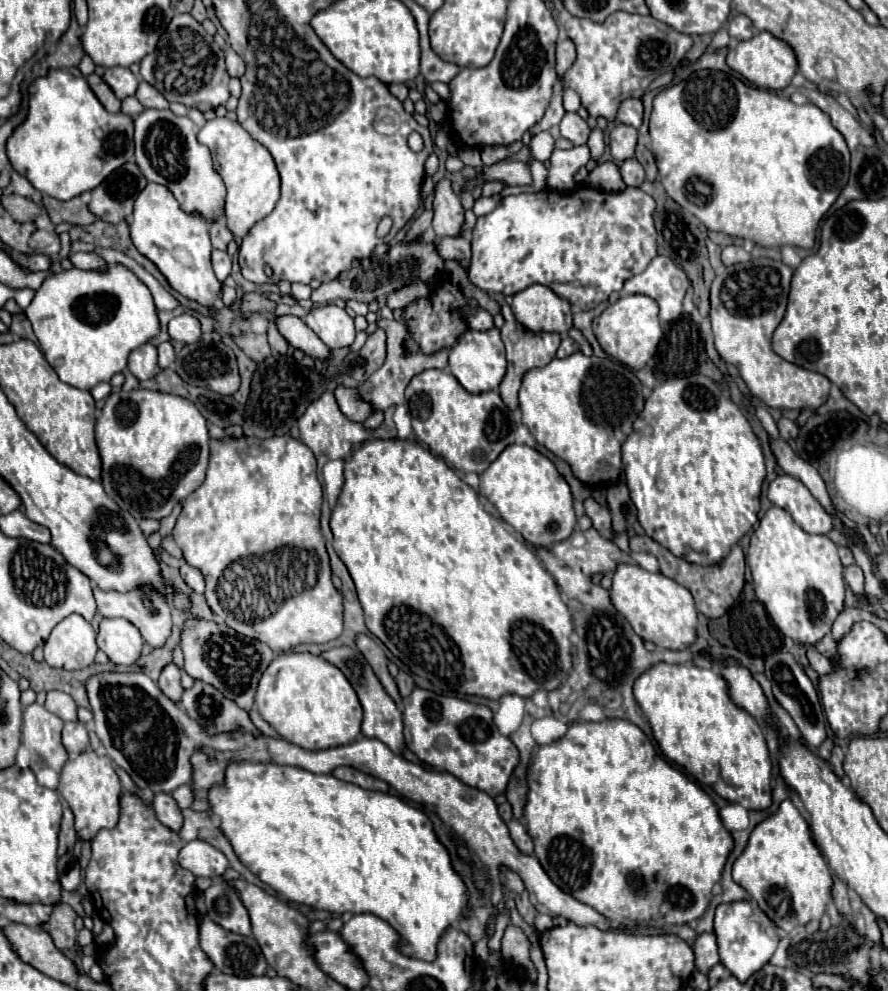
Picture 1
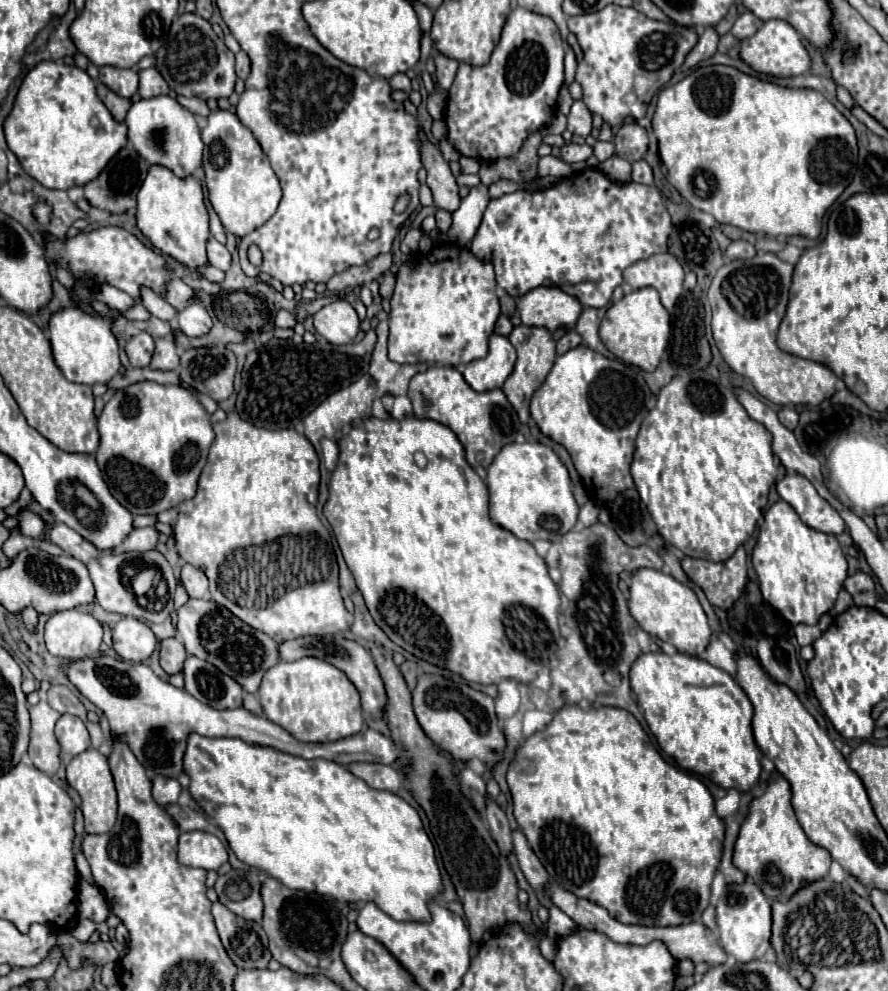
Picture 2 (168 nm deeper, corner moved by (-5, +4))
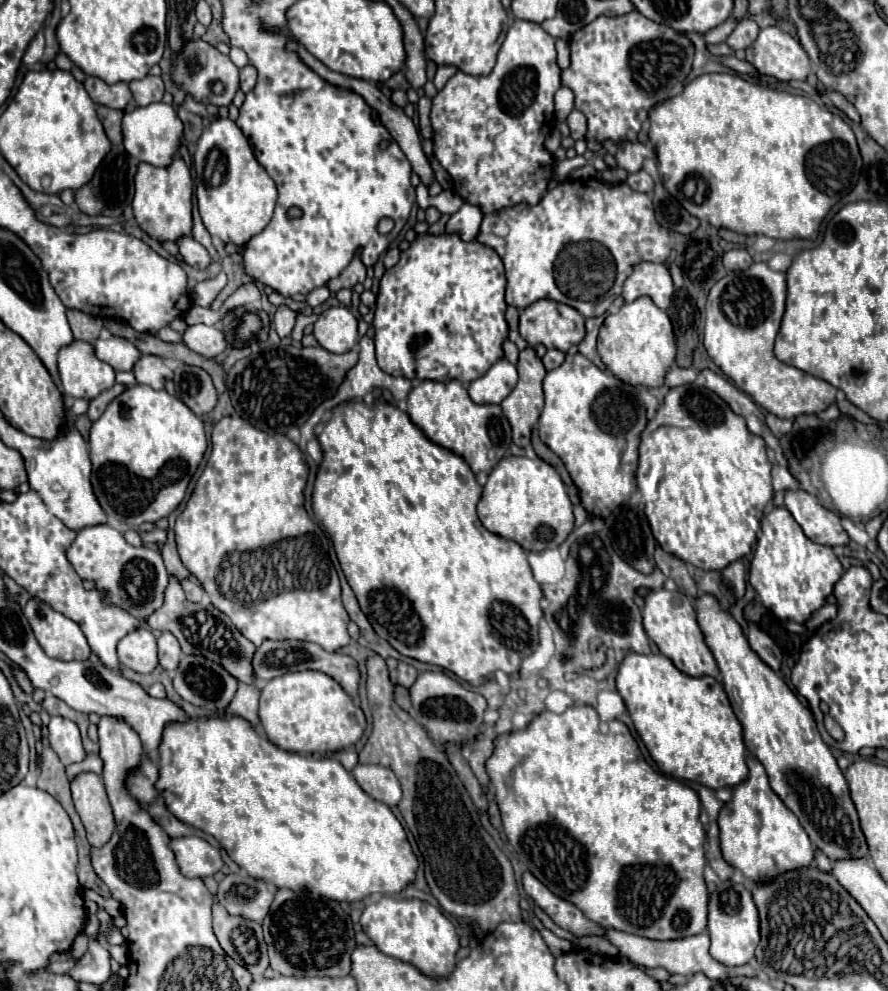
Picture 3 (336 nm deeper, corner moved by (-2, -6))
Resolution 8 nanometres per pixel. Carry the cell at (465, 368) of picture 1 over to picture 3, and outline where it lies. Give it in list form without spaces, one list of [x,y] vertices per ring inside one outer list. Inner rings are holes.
[[[501,358],[495,362],[489,372],[469,384],[469,396],[477,404],[501,404],[501,400],[515,388],[517,368]]]

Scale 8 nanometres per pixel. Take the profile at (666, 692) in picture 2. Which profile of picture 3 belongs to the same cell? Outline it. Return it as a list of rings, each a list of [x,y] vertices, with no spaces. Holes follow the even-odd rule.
[[[629,652],[619,664],[619,672],[615,678],[617,692],[621,694],[627,712],[635,724],[637,734],[641,736],[645,748],[649,750],[655,764],[661,772],[681,778],[681,780],[697,780],[707,788],[733,788],[747,778],[747,762],[745,762],[745,744],[743,744],[743,726],[737,720],[723,686],[711,678],[691,678],[679,672],[673,662],[663,654],[637,654]]]

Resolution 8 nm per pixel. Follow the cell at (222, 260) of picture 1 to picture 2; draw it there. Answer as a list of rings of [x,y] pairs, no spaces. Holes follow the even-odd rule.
[[[208,238],[208,262],[220,270],[230,270],[232,264],[232,254],[224,244],[220,244],[216,238]]]

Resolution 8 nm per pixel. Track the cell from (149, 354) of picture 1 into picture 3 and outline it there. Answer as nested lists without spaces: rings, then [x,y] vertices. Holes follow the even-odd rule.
[[[109,338],[109,340],[95,340],[93,352],[99,360],[107,362],[113,370],[131,370],[135,360],[141,356],[141,352],[125,338]]]

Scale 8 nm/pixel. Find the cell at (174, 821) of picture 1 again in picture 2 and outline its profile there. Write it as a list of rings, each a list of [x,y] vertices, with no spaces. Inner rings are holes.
[[[154,778],[152,782],[152,796],[160,806],[168,806],[168,804],[176,804],[178,796],[182,792],[182,786],[178,780],[172,778]]]

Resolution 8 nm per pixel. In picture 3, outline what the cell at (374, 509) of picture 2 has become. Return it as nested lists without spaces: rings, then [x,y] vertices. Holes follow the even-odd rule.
[[[381,398],[375,400],[373,406],[367,406],[361,400],[351,400],[351,402],[339,404],[337,408],[331,410],[331,418],[325,422],[325,428],[317,436],[317,440],[323,450],[323,460],[319,464],[315,486],[313,486],[313,514],[325,526],[325,530],[333,542],[335,554],[339,558],[339,564],[345,572],[345,578],[347,578],[349,586],[353,588],[353,592],[359,600],[359,606],[361,606],[363,614],[369,618],[373,630],[381,638],[385,638],[395,650],[399,650],[403,656],[411,656],[421,662],[441,666],[441,668],[453,672],[455,676],[459,676],[461,680],[467,680],[473,686],[483,684],[485,678],[497,670],[503,670],[507,674],[519,672],[521,660],[539,642],[537,632],[539,632],[539,620],[543,616],[539,602],[541,602],[543,594],[541,594],[541,586],[537,584],[537,580],[531,574],[531,568],[527,562],[527,552],[519,544],[515,544],[513,540],[507,540],[503,536],[489,532],[479,522],[475,506],[481,498],[483,488],[477,484],[475,474],[471,472],[469,464],[461,456],[455,456],[453,452],[427,440],[425,434],[409,420],[409,416],[405,412],[401,412],[395,404],[389,404]]]

